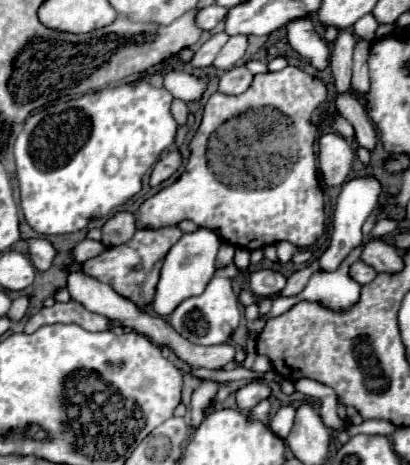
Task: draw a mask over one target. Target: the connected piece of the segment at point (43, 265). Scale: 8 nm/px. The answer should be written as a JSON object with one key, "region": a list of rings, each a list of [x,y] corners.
{"region":[[[30,238],[28,250],[30,250],[30,260],[38,270],[48,270],[58,254],[58,250],[46,238]]]}

